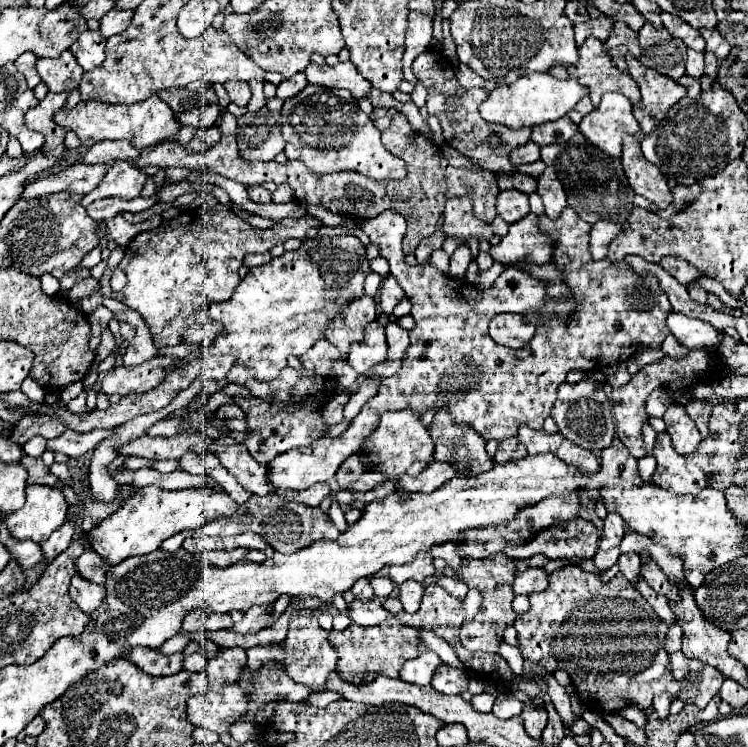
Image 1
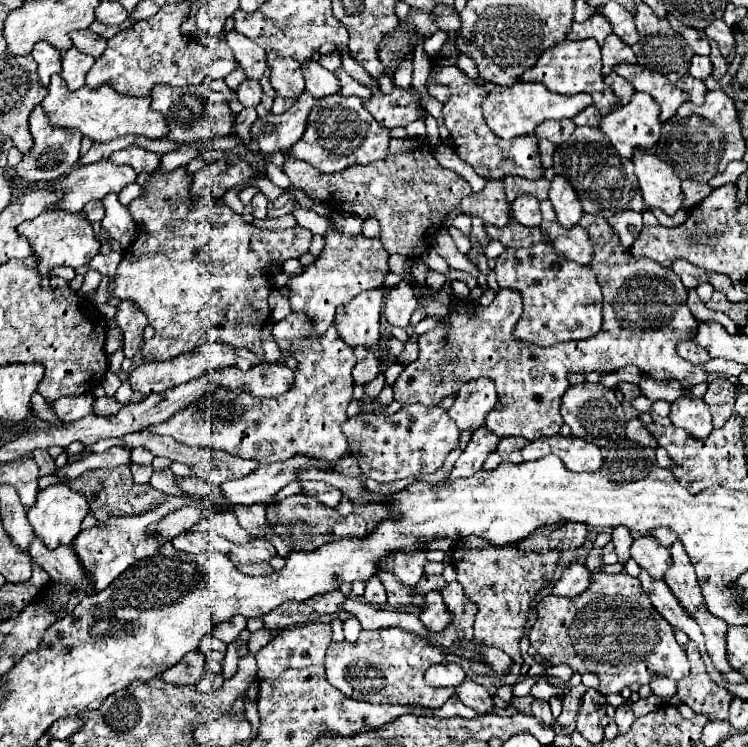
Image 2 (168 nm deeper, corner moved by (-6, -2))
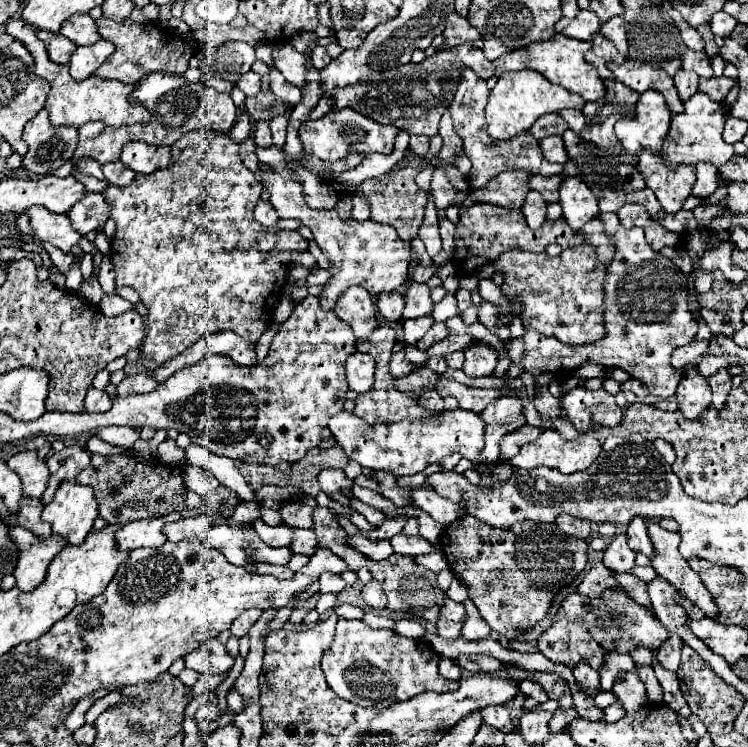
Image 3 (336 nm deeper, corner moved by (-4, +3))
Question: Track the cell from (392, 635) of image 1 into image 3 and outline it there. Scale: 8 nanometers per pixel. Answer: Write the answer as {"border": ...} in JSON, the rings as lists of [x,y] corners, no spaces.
{"border":[[[339,620],[331,648],[323,654],[321,666],[331,690],[363,708],[387,708],[393,702],[409,700],[421,692],[457,690],[459,684],[449,682],[437,672],[439,654],[427,640],[411,640],[393,630],[373,630],[361,620]]]}

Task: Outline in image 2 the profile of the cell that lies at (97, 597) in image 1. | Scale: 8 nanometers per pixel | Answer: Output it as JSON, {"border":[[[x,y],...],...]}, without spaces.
{"border":[[[33,537],[33,541],[29,543],[29,555],[57,583],[67,583],[69,587],[75,587],[77,591],[83,591],[87,595],[93,593],[93,579],[79,565],[79,559],[75,557],[75,553],[69,545],[57,547],[57,549],[47,549],[39,537]]]}

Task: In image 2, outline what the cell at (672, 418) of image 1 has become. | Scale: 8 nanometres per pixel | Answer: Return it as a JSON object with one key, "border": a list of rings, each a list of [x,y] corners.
{"border":[[[697,397],[677,399],[671,405],[669,419],[671,419],[673,425],[689,431],[695,439],[705,439],[713,429],[709,407],[703,399],[697,399]]]}

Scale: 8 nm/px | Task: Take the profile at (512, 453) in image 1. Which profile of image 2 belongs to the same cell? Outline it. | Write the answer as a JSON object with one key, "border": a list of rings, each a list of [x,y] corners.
{"border":[[[503,437],[497,453],[503,457],[503,461],[511,461],[511,463],[521,463],[521,449],[527,445],[529,441],[523,437]]]}

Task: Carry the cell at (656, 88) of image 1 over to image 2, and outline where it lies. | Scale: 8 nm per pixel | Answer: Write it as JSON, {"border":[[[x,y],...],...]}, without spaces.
{"border":[[[621,63],[615,67],[615,73],[625,77],[635,87],[635,91],[649,93],[661,105],[661,121],[671,119],[675,115],[675,111],[685,101],[689,101],[689,95],[683,93],[681,89],[677,89],[665,75],[653,73],[645,67]]]}

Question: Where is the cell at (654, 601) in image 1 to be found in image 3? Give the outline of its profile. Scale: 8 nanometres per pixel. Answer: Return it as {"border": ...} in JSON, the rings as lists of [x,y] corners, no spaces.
{"border":[[[669,634],[669,642],[667,646],[663,646],[661,652],[657,652],[657,660],[659,664],[669,670],[669,672],[677,672],[679,664],[681,664],[681,648],[685,646],[685,642],[677,636],[677,634]]]}

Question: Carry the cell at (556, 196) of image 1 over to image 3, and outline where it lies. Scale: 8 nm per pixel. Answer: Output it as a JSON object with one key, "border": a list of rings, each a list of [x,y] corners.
{"border":[[[575,176],[561,182],[559,204],[563,208],[563,218],[573,230],[579,230],[585,222],[599,214],[597,196]]]}

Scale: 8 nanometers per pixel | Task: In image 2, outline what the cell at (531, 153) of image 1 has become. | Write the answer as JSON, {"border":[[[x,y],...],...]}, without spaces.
{"border":[[[539,141],[539,155],[541,155],[541,163],[543,163],[543,169],[551,167],[551,159],[553,159],[553,153],[555,153],[555,145],[551,141]]]}

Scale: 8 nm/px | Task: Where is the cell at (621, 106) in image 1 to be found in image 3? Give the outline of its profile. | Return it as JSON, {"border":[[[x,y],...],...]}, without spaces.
{"border":[[[647,90],[639,96],[635,110],[615,124],[615,134],[627,154],[637,156],[647,148],[661,152],[669,122],[671,112],[665,106],[665,98],[655,90]]]}

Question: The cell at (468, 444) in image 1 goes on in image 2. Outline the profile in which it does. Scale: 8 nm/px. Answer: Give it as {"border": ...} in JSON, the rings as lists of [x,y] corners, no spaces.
{"border":[[[471,379],[459,389],[457,399],[449,409],[449,417],[461,431],[475,431],[485,425],[487,411],[491,411],[495,403],[497,395],[491,379]]]}

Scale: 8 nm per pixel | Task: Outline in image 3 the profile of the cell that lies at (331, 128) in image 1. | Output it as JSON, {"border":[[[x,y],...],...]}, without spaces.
{"border":[[[341,108],[341,110],[331,110],[319,120],[307,122],[299,128],[299,138],[303,144],[305,152],[315,154],[317,158],[325,162],[335,162],[351,152],[381,152],[381,154],[391,154],[393,144],[395,144],[395,134],[397,126],[395,124],[377,124],[371,118],[365,118],[363,114],[355,112],[353,108]]]}

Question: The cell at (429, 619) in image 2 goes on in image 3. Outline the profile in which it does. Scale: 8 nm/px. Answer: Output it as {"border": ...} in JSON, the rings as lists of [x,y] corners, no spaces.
{"border":[[[445,598],[445,604],[439,610],[439,618],[437,618],[437,634],[449,640],[459,638],[461,626],[465,620],[465,608],[463,604],[453,602],[451,598]]]}

